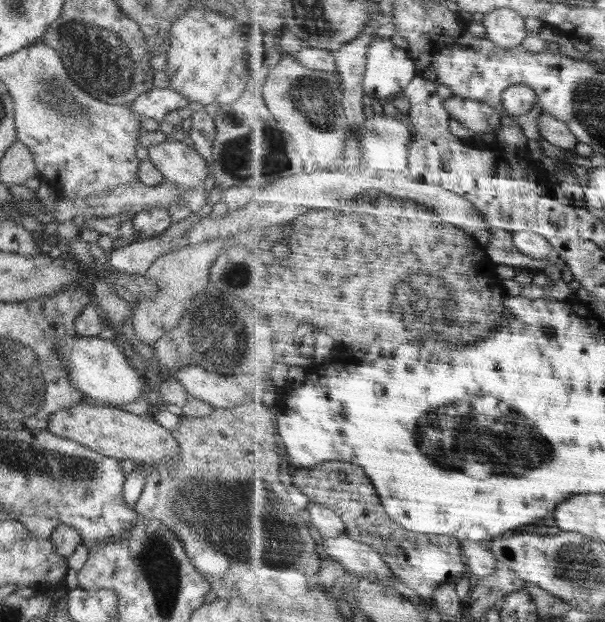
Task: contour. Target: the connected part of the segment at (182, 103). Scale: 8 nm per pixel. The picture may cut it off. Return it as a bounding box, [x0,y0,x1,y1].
[127,88,189,123]

